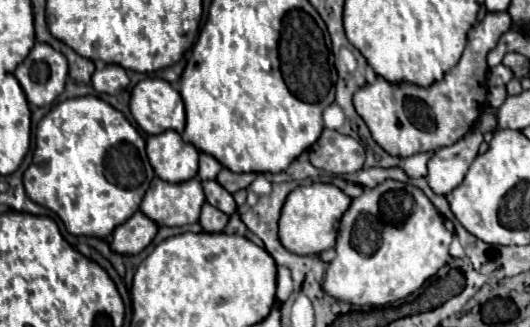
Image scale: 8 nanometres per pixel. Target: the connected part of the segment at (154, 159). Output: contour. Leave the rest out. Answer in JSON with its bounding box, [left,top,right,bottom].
[146,131,198,183]

